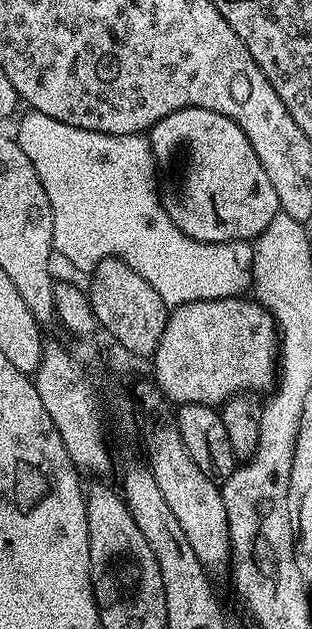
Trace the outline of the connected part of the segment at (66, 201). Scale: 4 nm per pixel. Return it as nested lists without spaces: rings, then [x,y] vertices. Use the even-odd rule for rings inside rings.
[[[27,110],[24,113],[23,117],[18,117],[19,145],[25,150],[29,162],[33,162],[33,170],[37,170],[41,186],[45,186],[45,194],[49,194],[55,252],[63,255],[77,271],[90,274],[105,258],[116,256],[137,270],[168,306],[243,296],[246,288],[248,291],[252,287],[253,247],[248,241],[210,244],[194,240],[175,225],[173,218],[169,218],[163,208],[160,189],[155,189],[157,165],[151,153],[151,141],[146,135],[101,134],[57,122],[40,112]]]

